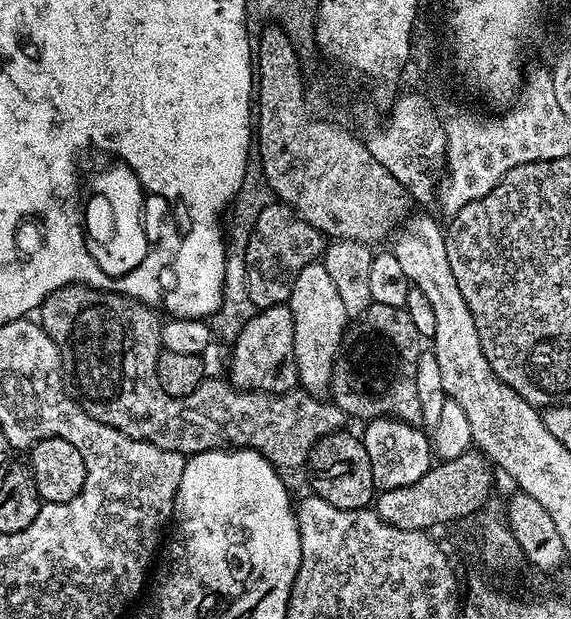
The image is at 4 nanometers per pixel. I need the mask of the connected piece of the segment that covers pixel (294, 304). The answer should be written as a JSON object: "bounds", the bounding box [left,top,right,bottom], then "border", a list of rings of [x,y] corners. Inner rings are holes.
{"bounds":[286,263,350,394],"border":[[[323,263],[307,265],[298,271],[286,304],[294,319],[294,363],[299,388],[306,393],[327,394],[332,384],[336,353],[350,318],[342,304],[342,295],[338,295],[338,287],[334,287]]]}

